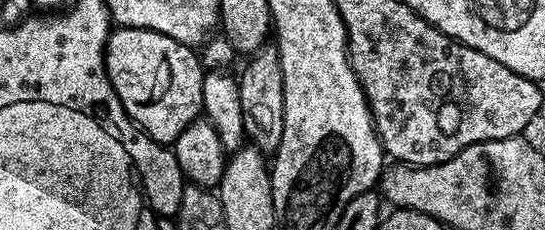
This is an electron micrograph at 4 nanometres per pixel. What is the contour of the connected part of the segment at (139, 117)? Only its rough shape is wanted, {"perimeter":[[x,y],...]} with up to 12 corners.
{"perimeter":[[120,26],[103,53],[125,112],[173,144],[203,114],[203,65]]}

